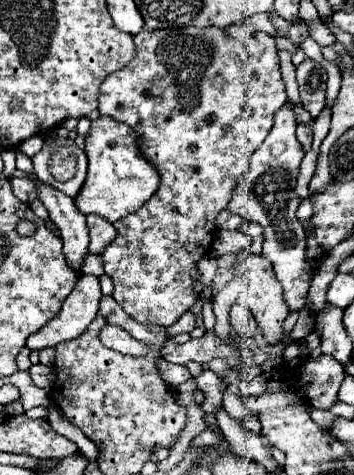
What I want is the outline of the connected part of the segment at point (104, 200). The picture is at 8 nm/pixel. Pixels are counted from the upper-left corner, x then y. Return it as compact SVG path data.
M98 116L92 120L86 136L86 156L88 176L82 192L74 198L82 214L98 214L110 222L116 222L142 208L142 204L158 190L158 170L150 166L150 160L144 160L138 148L138 132L126 128L126 124L116 124L110 116Z

